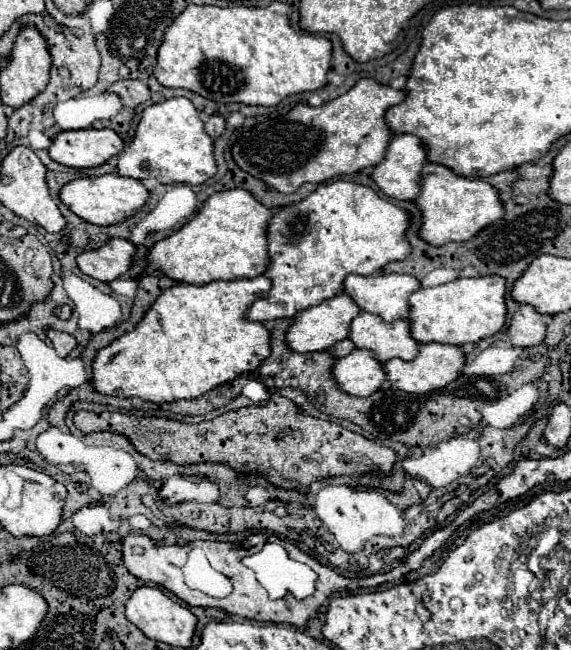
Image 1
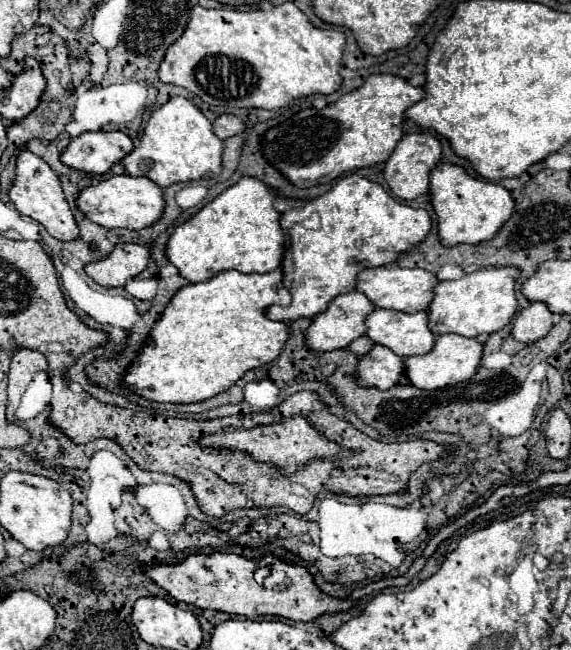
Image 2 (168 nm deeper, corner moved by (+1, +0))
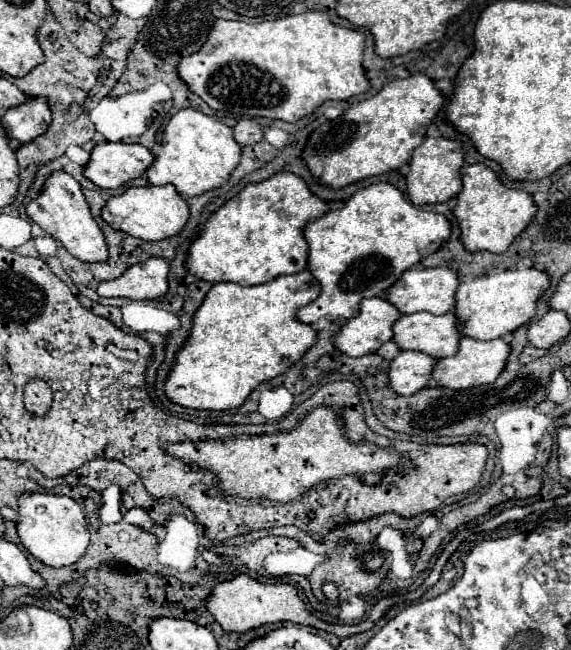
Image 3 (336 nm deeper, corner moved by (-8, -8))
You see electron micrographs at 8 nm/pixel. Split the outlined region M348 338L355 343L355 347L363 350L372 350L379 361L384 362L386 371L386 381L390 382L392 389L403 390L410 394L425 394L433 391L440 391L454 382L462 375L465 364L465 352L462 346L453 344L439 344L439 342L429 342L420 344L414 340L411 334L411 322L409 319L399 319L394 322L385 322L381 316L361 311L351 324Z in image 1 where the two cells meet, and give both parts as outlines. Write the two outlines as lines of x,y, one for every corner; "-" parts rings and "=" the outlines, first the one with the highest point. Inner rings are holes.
364,311
353,319
348,338
359,349
372,350
381,362
392,358
412,360
420,346
411,334
409,319
385,322
381,316
=
439,342
420,344
419,352
414,359
392,358
392,360
384,362
386,381
391,383
392,389
403,390
410,394
440,391
462,375
463,367
466,366
466,354
461,347
453,344
439,344

